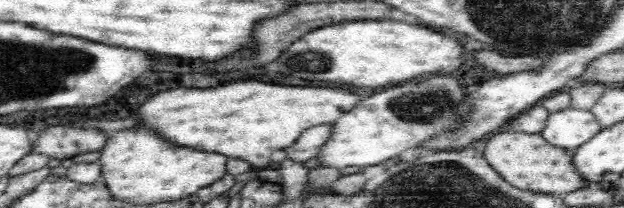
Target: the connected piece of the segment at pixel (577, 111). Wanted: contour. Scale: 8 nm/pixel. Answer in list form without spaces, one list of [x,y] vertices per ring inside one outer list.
[[[569,106],[563,111],[550,113],[541,134],[555,146],[575,150],[600,131],[601,124],[591,110]]]

